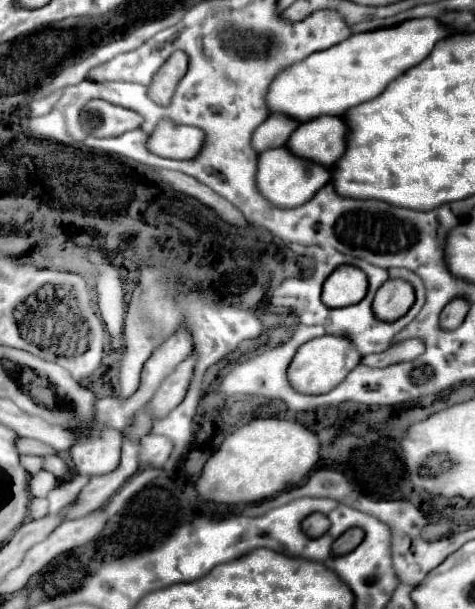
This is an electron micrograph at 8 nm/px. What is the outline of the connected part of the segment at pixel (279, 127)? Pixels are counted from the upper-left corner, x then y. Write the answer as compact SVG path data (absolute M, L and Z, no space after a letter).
M270 115L260 127L256 127L256 131L252 133L250 145L256 153L262 153L264 149L274 149L274 147L282 147L286 143L286 139L290 137L292 129L296 129L298 123L284 117L284 115Z

